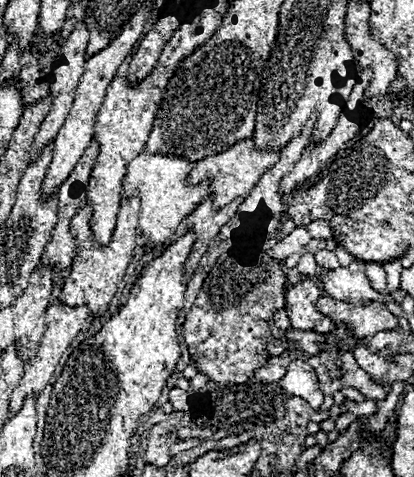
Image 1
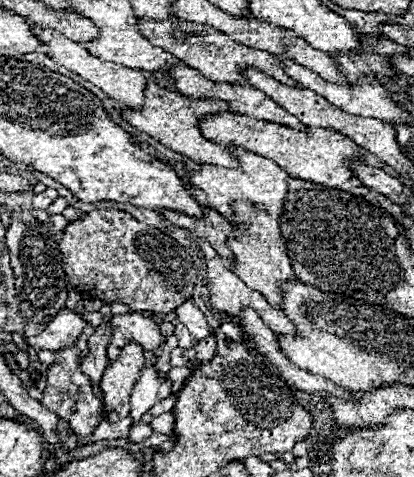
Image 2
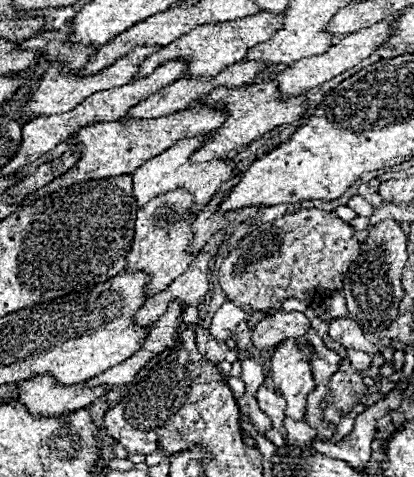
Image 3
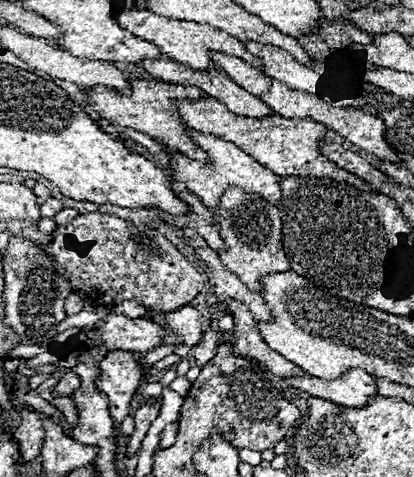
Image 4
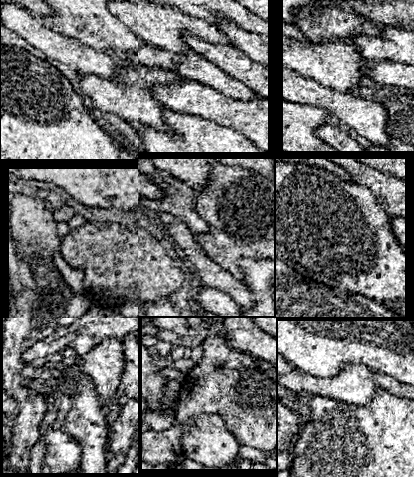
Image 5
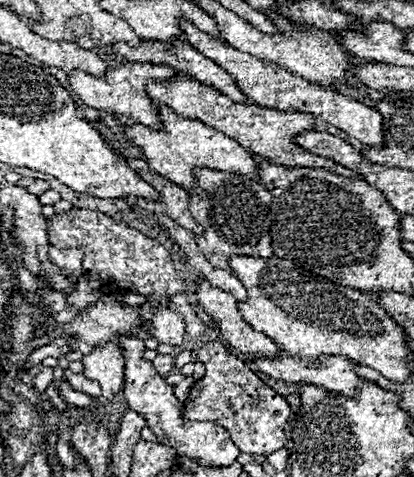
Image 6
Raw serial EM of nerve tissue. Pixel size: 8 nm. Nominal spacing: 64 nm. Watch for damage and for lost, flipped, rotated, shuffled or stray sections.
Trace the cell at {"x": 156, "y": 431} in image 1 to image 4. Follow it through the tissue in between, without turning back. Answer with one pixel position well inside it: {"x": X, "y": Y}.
{"x": 12, "y": 202}

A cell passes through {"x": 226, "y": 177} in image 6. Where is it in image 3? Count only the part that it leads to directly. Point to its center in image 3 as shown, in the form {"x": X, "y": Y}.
{"x": 163, "y": 229}

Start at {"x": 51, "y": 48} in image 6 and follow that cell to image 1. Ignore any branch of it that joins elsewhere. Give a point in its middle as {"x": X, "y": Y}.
{"x": 63, "y": 322}

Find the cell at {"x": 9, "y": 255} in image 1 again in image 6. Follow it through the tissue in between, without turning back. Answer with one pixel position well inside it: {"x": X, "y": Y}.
{"x": 156, "y": 18}

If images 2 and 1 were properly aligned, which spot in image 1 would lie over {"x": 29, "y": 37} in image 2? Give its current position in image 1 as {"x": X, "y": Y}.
{"x": 17, "y": 428}

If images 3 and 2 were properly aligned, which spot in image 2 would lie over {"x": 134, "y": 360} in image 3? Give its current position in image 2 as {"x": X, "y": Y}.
{"x": 279, "y": 360}

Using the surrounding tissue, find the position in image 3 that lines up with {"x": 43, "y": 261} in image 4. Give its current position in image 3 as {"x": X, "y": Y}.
{"x": 366, "y": 256}

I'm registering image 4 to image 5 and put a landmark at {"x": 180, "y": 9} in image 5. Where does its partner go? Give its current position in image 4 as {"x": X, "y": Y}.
{"x": 192, "y": 16}

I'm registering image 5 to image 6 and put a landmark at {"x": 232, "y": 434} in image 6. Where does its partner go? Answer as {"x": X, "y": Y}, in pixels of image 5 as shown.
{"x": 230, "y": 425}

